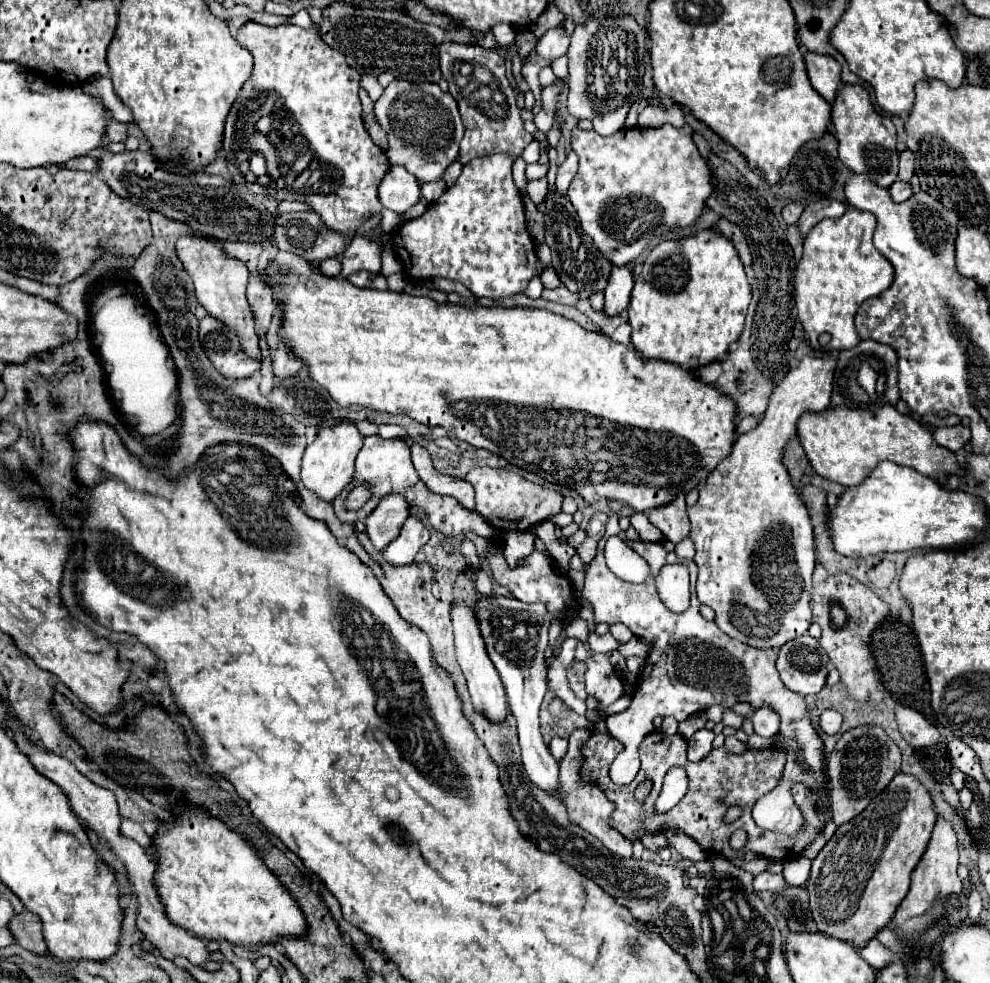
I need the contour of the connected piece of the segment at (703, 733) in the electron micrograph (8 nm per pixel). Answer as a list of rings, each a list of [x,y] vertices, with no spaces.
[[[710,729],[696,731],[688,739],[688,761],[704,759],[712,749],[712,739],[714,739],[714,731],[710,731]]]

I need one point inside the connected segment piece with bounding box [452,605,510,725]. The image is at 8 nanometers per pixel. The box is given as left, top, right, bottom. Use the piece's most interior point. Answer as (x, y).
(489, 698)

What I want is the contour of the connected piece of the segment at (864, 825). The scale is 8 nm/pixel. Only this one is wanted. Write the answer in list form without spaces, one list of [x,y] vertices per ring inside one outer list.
[[[896,773],[892,783],[866,807],[866,811],[862,811],[862,815],[838,827],[834,837],[824,845],[824,849],[812,861],[812,873],[806,883],[810,897],[810,911],[818,929],[830,937],[852,941],[854,945],[860,947],[866,945],[866,941],[874,939],[876,933],[890,923],[894,911],[908,895],[910,875],[920,863],[930,843],[936,819],[938,813],[930,791],[916,777],[906,773]]]

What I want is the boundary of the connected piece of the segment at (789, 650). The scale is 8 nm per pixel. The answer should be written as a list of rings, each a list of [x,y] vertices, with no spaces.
[[[810,635],[788,641],[778,651],[776,669],[790,691],[800,695],[818,693],[826,683],[826,653]]]

